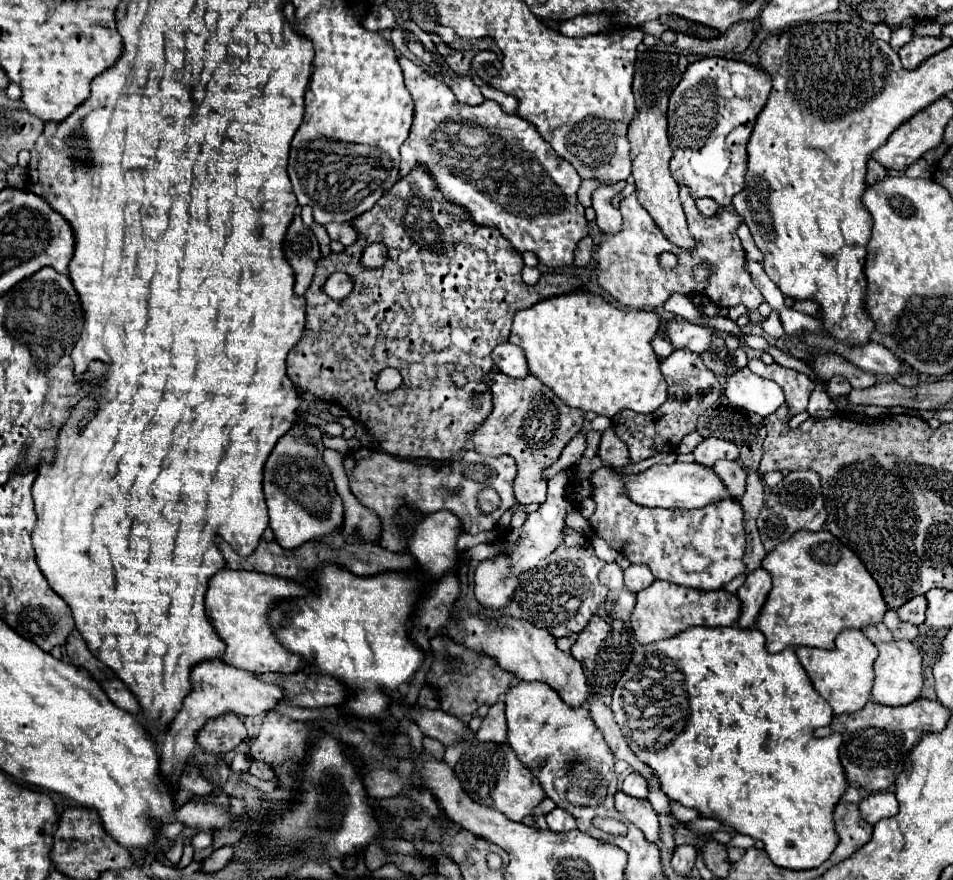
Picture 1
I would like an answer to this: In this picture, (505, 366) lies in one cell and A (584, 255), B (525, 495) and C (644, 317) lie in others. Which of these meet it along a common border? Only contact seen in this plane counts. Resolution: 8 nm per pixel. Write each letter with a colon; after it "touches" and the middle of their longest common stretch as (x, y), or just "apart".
A: apart
B: touches (512, 377)
C: touches (523, 354)

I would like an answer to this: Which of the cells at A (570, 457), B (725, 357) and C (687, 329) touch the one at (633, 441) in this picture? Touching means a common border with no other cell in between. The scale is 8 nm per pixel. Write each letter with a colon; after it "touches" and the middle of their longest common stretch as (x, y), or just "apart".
A: apart
B: touches (709, 369)
C: touches (688, 349)

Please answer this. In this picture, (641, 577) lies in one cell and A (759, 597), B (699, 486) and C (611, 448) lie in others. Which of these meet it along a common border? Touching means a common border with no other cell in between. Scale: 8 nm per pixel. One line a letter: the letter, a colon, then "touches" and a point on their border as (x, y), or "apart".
A: apart
B: apart
C: apart

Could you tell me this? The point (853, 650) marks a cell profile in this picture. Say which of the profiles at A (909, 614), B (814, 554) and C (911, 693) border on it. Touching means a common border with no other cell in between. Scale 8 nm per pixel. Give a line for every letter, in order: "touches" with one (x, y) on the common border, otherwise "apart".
A: apart
B: touches (834, 640)
C: touches (873, 671)

